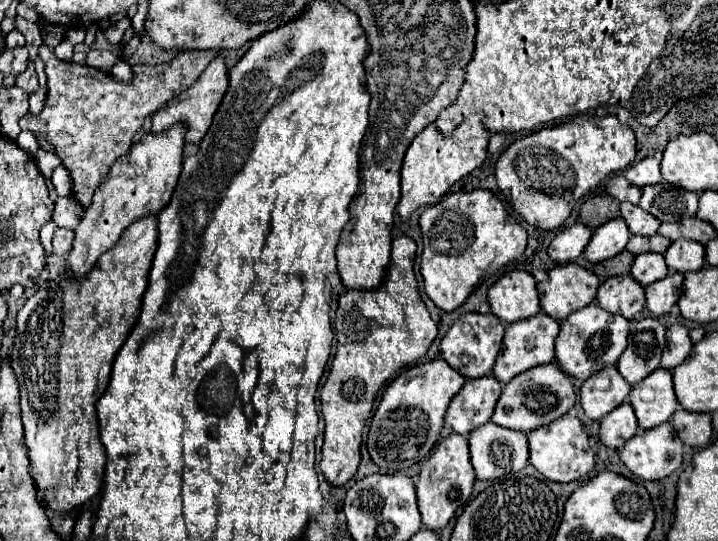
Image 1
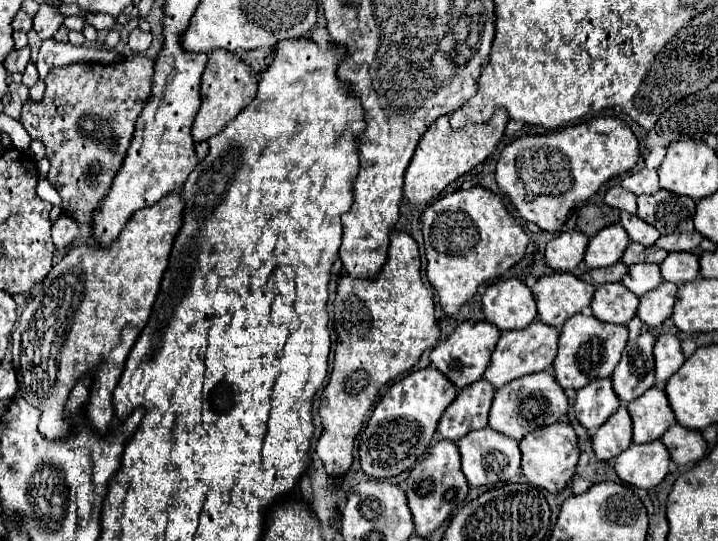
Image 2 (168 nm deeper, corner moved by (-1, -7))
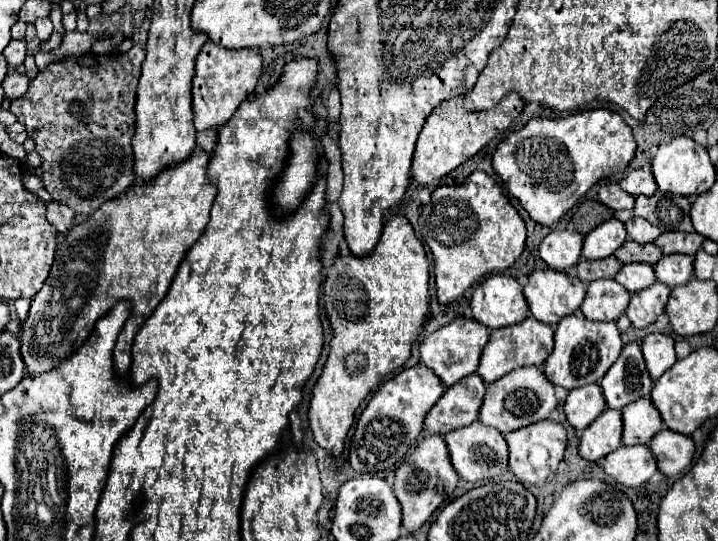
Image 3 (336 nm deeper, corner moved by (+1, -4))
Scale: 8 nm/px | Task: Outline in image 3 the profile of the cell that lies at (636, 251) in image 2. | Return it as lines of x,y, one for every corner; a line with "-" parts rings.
627,240
615,256
627,264
627,262
647,262
647,264
657,264
661,260
661,250
655,244
637,244
633,240

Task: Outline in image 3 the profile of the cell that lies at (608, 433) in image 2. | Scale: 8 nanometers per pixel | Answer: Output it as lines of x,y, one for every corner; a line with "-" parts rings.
607,408
579,436
579,454
585,460
597,462
621,446
621,434
623,434
621,410

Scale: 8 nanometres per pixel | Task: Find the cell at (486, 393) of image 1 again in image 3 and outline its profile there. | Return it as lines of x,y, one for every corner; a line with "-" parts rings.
471,374
449,386
439,402
429,410
425,428
431,434
445,436
451,430
465,428
479,418
479,408
485,398
485,382
479,374

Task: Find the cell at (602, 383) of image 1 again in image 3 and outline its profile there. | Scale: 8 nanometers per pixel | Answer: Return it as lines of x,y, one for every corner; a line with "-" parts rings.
587,384
577,390
571,390
565,400
565,416
569,424
583,432
603,410
605,410
605,398
599,384

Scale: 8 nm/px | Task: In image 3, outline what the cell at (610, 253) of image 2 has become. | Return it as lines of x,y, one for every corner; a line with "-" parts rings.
611,218
603,224
599,224
595,230
591,230
585,236
583,242
583,258
585,260
603,260
613,256
613,252
617,248
623,246
623,242
627,240
627,232
623,222
619,222
617,218

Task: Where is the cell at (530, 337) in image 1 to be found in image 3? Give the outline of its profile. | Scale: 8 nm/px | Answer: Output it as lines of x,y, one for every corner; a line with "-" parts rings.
529,316
515,326
505,326
505,328
491,332
489,344
483,348
483,354
481,354
481,364
479,364
477,374
487,384
491,384
517,368
543,366
543,360
551,354
551,350
553,350
553,328

